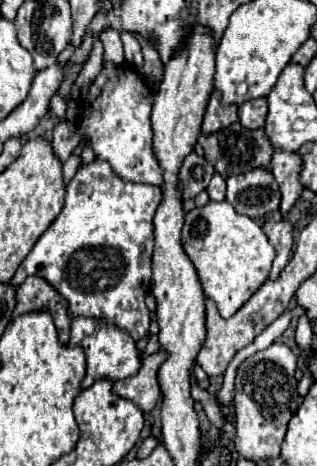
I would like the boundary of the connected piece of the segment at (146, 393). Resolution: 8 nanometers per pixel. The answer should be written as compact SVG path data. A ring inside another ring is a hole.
M164 349L144 357L144 363L136 375L114 383L114 393L124 399L134 401L144 413L148 413L162 399L162 389L158 383L158 369L166 359L168 359L168 353Z

